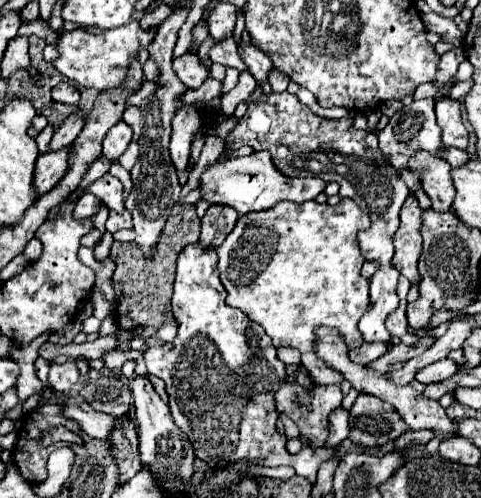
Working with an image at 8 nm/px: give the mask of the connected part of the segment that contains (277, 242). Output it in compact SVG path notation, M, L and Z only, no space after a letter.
M343 198L337 206L329 206L327 202L319 204L315 200L309 200L309 202L303 202L303 204L297 204L297 202L281 202L279 206L271 208L271 210L261 210L261 212L249 212L245 216L241 216L235 224L235 228L231 230L231 234L225 238L225 242L217 248L217 256L219 256L219 277L225 290L227 290L227 304L229 306L235 306L239 310L243 310L251 322L257 322L265 328L267 336L273 340L273 344L277 348L297 348L301 354L307 354L307 352L315 352L317 350L317 328L319 326L329 326L329 328L335 328L339 330L343 342L347 344L347 348L355 348L355 346L361 346L363 344L363 338L357 330L357 322L359 318L369 310L369 278L361 276L361 266L365 262L363 254L361 254L361 248L359 248L359 240L357 240L357 232L359 230L367 230L371 226L371 218L369 214L365 214L355 200L351 198Z

